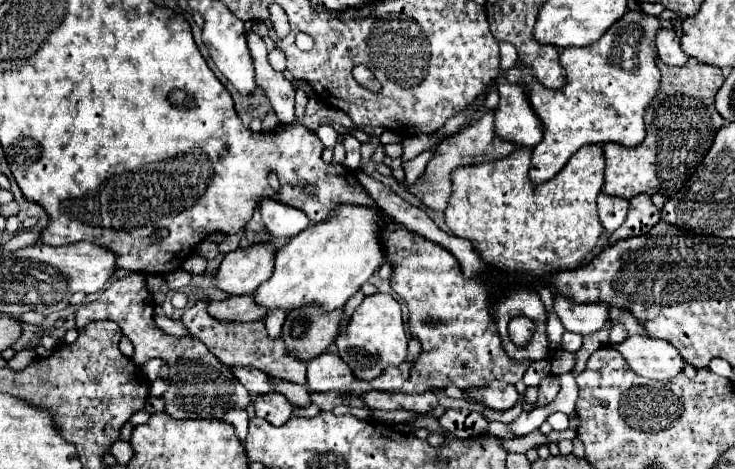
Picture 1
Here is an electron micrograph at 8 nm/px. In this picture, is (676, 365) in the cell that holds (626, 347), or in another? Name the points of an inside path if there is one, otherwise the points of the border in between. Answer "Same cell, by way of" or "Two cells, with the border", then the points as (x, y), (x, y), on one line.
Same cell, by way of (664, 357), (670, 366)

